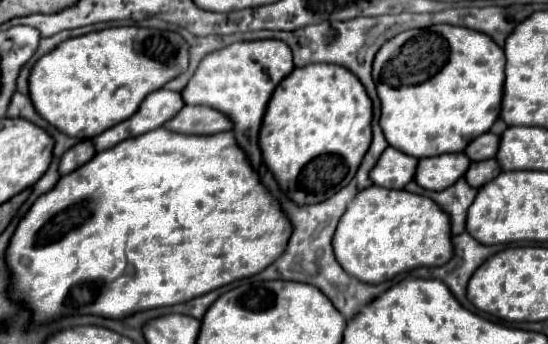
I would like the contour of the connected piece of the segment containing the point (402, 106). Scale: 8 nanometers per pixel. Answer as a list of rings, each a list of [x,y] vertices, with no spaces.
[[[437,24],[421,30],[407,30],[385,42],[373,62],[373,78],[381,98],[381,128],[387,142],[415,158],[439,156],[445,152],[463,152],[473,138],[491,130],[501,112],[503,82],[505,82],[505,54],[487,34]]]

